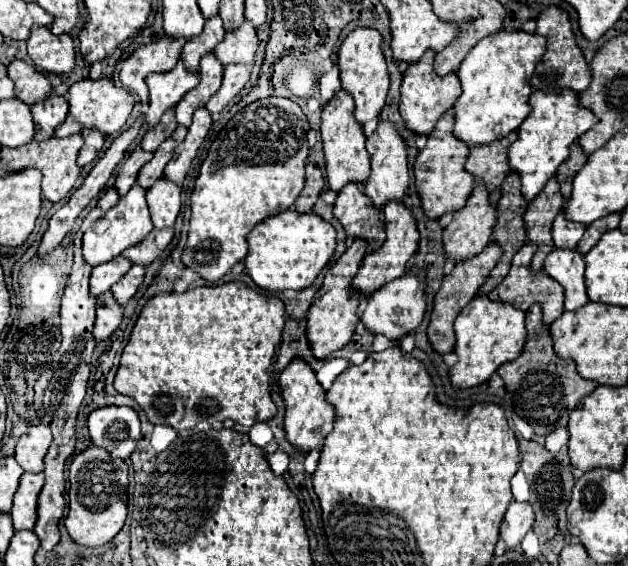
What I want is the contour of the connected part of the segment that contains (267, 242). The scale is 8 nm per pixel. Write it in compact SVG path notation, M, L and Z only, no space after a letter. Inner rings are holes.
M286 209L284 213L264 219L248 233L248 255L244 259L246 273L264 291L302 291L314 283L318 273L330 261L336 247L334 227L316 213L298 213Z

